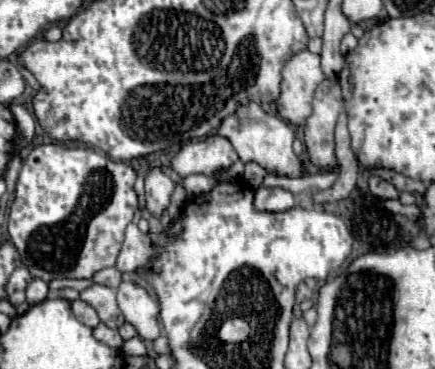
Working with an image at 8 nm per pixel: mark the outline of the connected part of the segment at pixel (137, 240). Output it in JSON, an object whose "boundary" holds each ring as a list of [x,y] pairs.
{"boundary":[[[129,223],[125,229],[125,241],[117,255],[115,267],[121,273],[129,273],[129,271],[135,271],[141,265],[145,265],[145,261],[149,261],[151,257],[153,257],[151,239],[147,237],[147,233],[141,233],[135,223]]]}

